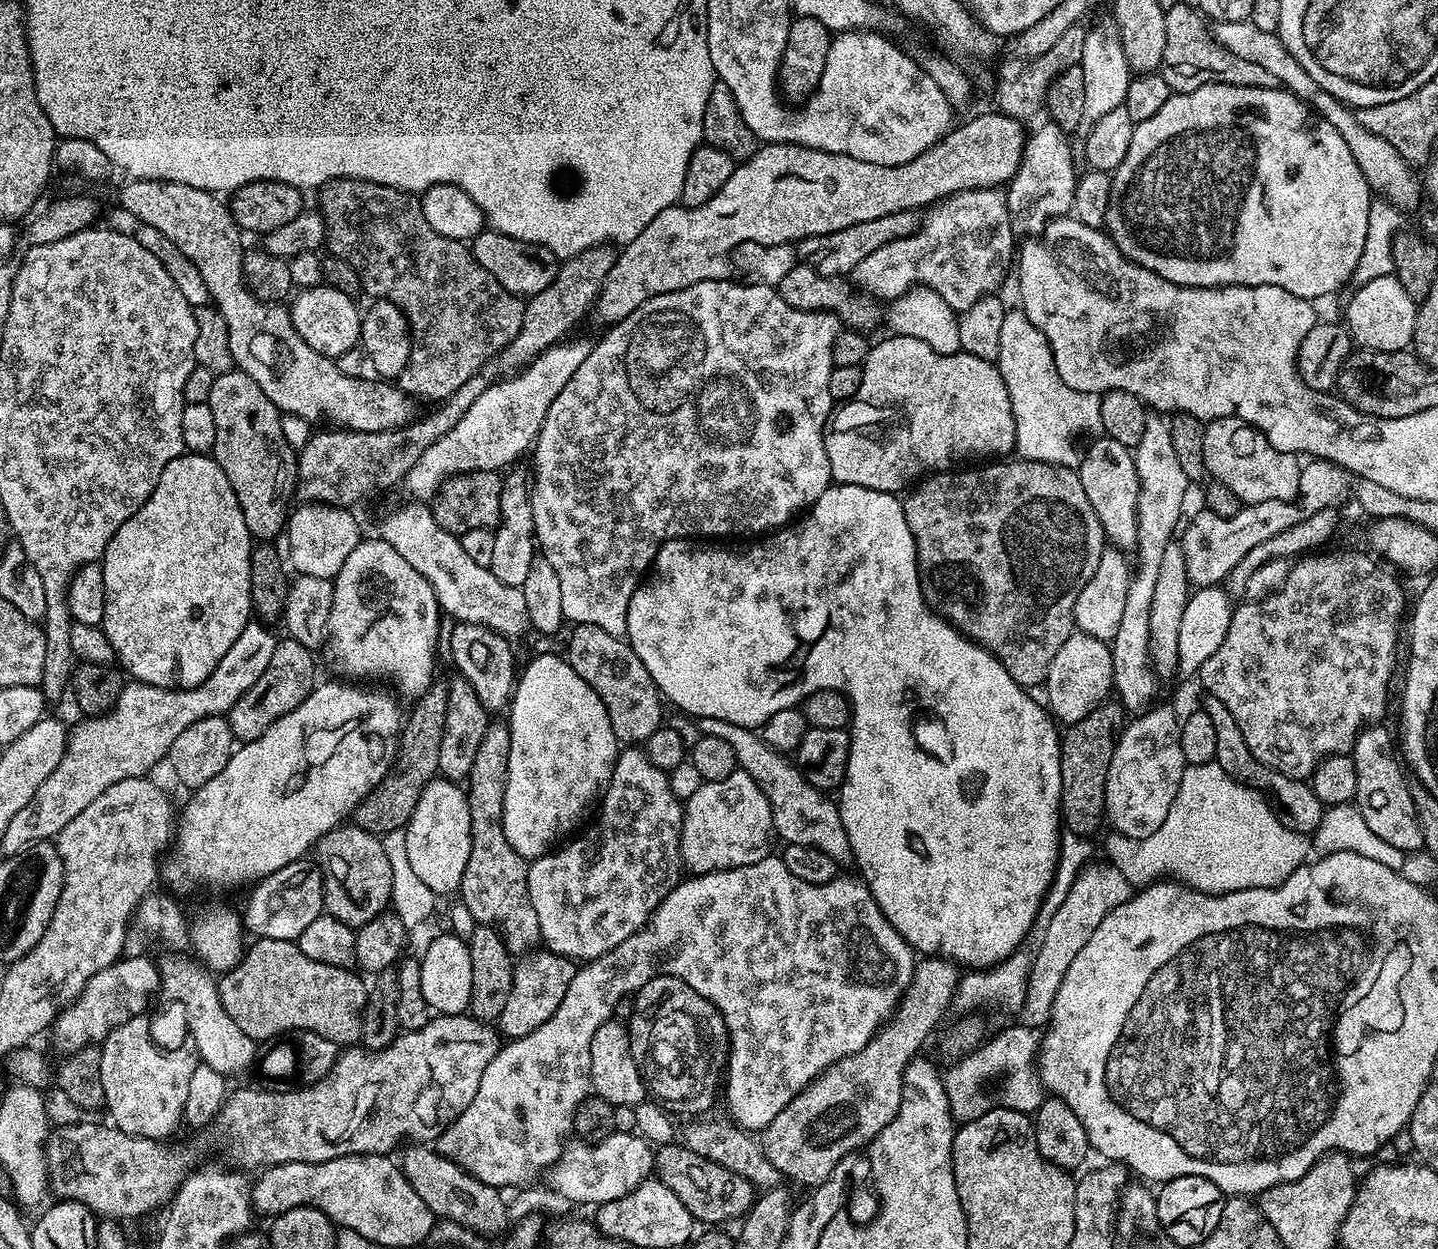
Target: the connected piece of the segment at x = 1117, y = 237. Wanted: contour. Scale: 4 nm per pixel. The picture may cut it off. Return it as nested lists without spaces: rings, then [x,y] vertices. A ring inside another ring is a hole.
[[[1207,84],[1198,90],[1172,94],[1152,118],[1136,124],[1134,138],[1130,138],[1130,150],[1126,150],[1126,158],[1122,158],[1122,166],[1118,166],[1115,172],[1111,173],[1111,180],[1109,206],[1106,210],[1103,227],[1127,260],[1133,260],[1138,266],[1142,266],[1178,286],[1186,286],[1187,288],[1225,288],[1231,284],[1237,284],[1238,286],[1282,286],[1282,290],[1290,290],[1290,294],[1313,302],[1319,301],[1319,296],[1328,296],[1331,292],[1338,291],[1344,283],[1347,285],[1351,281],[1363,254],[1363,246],[1366,245],[1367,222],[1370,218],[1370,208],[1374,199],[1373,190],[1366,182],[1362,170],[1358,170],[1358,162],[1354,158],[1354,154],[1350,154],[1350,146],[1346,146],[1342,134],[1338,134],[1338,130],[1334,130],[1334,126],[1330,126],[1330,122],[1326,122],[1316,112],[1312,111],[1309,105],[1283,87],[1251,88],[1250,86],[1230,86],[1229,84]]]

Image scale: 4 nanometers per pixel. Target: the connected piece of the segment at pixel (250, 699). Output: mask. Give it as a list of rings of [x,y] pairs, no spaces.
[[[291,638],[277,639],[274,654],[270,657],[270,666],[262,673],[262,678],[234,702],[232,709],[226,713],[226,719],[233,737],[237,741],[247,742],[262,738],[278,718],[290,714],[309,696],[318,683],[316,677],[316,660],[313,649]]]

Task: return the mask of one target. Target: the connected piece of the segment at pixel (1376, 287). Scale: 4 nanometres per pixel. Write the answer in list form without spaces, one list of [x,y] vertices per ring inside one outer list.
[[[1395,275],[1374,278],[1372,282],[1357,287],[1348,300],[1349,336],[1357,345],[1369,348],[1372,354],[1407,349],[1414,338],[1416,309],[1418,305],[1406,294],[1402,282]]]

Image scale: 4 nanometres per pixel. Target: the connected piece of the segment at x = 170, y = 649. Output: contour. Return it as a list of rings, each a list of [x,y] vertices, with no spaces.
[[[185,454],[174,458],[166,470],[158,478],[158,486],[146,498],[144,505],[137,510],[110,538],[102,557],[104,581],[106,582],[106,610],[102,629],[115,652],[115,659],[133,681],[158,686],[159,688],[193,688],[210,678],[214,666],[226,658],[230,646],[238,642],[238,634],[253,619],[251,598],[251,552],[254,541],[246,526],[246,518],[242,518],[242,506],[238,506],[238,498],[234,494],[234,486],[230,486],[226,474],[222,474],[222,466],[208,454]]]

